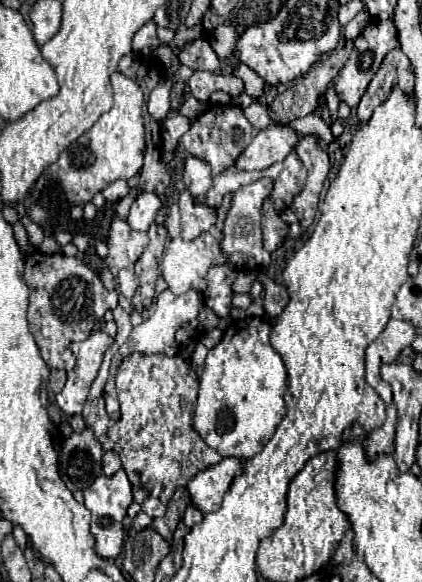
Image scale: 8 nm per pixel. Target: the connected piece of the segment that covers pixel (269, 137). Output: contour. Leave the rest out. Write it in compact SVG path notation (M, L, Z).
M271 124L261 130L253 142L243 150L237 160L239 170L265 170L271 164L285 160L291 150L297 148L299 134L291 126Z

